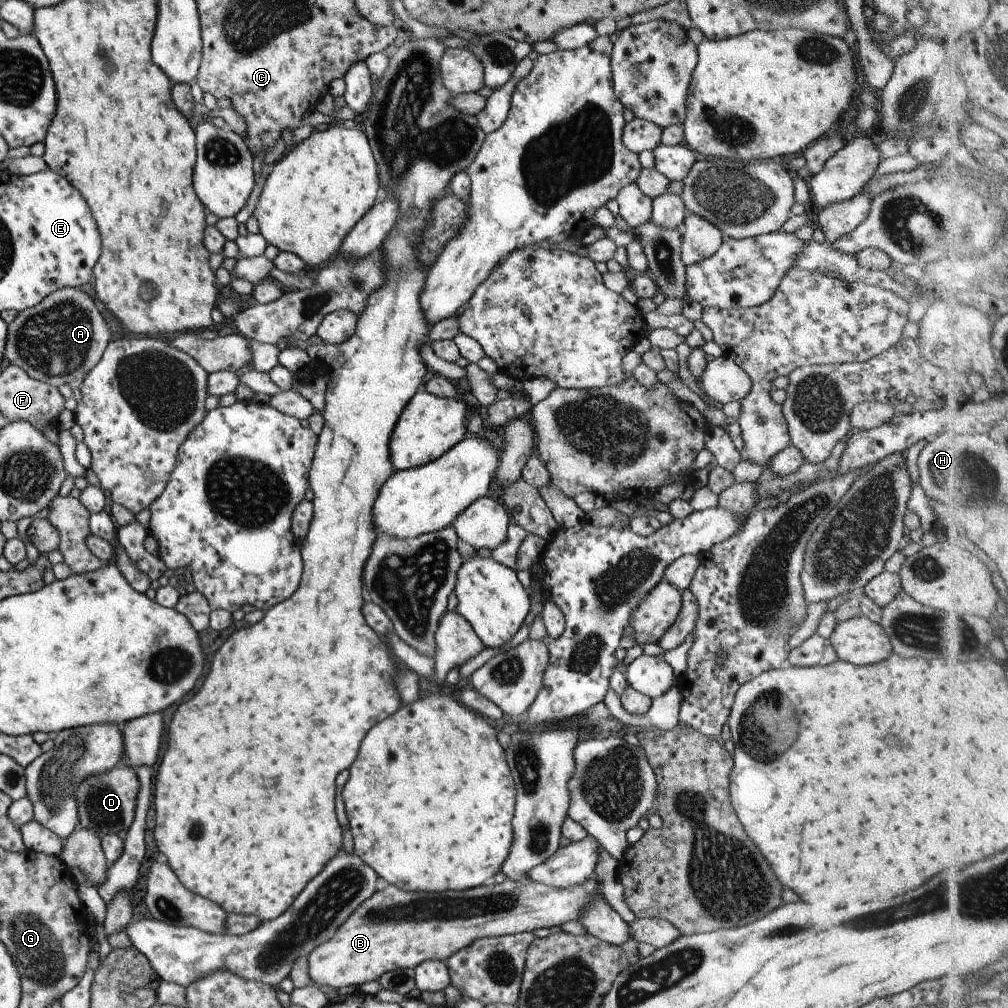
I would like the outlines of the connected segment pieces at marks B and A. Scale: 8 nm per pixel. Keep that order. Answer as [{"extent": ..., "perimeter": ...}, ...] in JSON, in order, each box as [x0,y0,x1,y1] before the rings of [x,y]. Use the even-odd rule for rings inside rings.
[{"extent":[306,880,600,992],"perimeter":[[[504,880],[500,883],[488,882],[462,891],[443,891],[440,893],[422,893],[404,891],[388,885],[384,890],[375,891],[365,899],[323,944],[317,945],[306,958],[308,975],[312,984],[330,986],[342,992],[352,991],[359,985],[376,981],[384,972],[401,968],[412,969],[423,961],[446,961],[459,949],[471,944],[475,939],[514,935],[532,932],[536,928],[549,928],[580,917],[580,910],[587,901],[600,895],[598,885],[591,892],[577,885],[572,889],[558,889],[531,881],[529,884]]]},{"extent":[4,287,111,389],"perimeter":[[[63,287],[42,298],[35,306],[23,309],[7,325],[4,356],[7,362],[18,366],[28,377],[52,387],[67,384],[71,389],[78,388],[85,375],[101,358],[111,334],[97,311],[93,300],[77,287]]]}]

